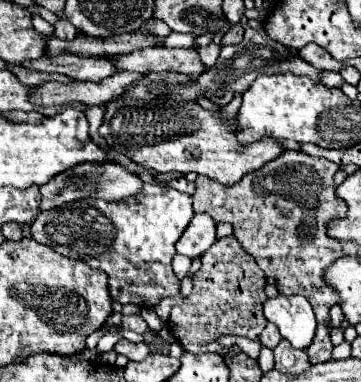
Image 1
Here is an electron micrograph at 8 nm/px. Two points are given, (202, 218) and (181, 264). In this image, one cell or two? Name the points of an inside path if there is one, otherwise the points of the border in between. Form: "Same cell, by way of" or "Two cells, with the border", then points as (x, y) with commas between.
Two cells, with the border (176, 253), (180, 253), (181, 255), (187, 256), (189, 259), (192, 260)

